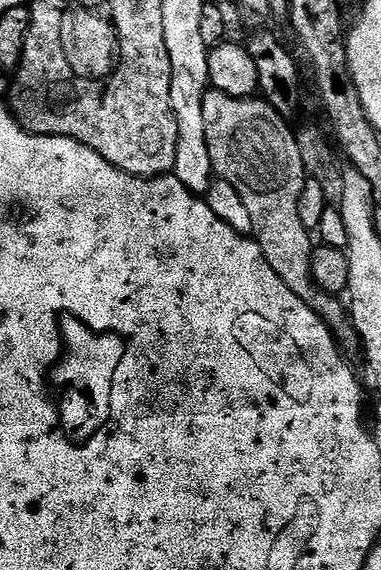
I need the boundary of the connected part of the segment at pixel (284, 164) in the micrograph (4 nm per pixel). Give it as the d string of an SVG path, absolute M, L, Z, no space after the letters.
M210 88L204 96L204 136L208 136L208 156L212 156L215 175L234 185L241 200L244 200L244 205L252 216L253 237L260 244L268 264L272 264L272 272L276 272L276 276L280 276L280 280L284 280L284 284L288 284L288 288L292 288L292 292L296 292L296 296L300 296L304 304L308 304L311 310L316 311L326 321L326 325L334 331L334 337L347 351L357 351L360 346L358 334L349 320L347 307L343 303L341 306L338 303L341 301L335 295L325 294L310 275L312 234L304 228L304 220L300 220L298 211L300 192L306 187L308 179L300 152L297 150L297 136L291 123L281 118L264 100L257 97L233 98Z

